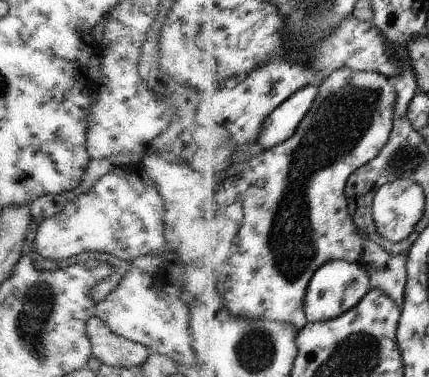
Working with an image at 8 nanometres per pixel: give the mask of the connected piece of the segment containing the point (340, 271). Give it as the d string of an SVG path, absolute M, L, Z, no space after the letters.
M333 260L326 263L312 279L309 286L306 309L309 322L326 322L349 313L355 309L363 298L372 290L372 275L361 263L347 260Z

